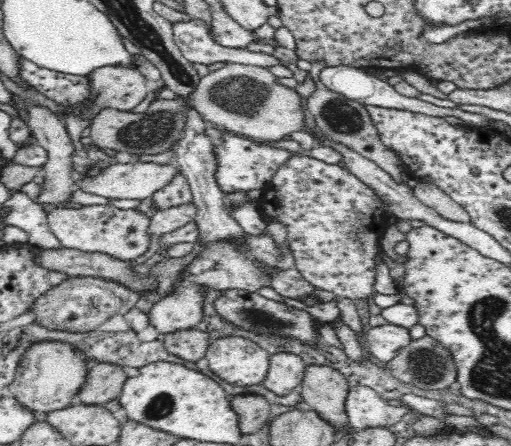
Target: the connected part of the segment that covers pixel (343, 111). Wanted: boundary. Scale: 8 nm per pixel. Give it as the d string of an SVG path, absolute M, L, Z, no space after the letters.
M315 61L312 62L312 67L308 72L313 79L316 90L308 97L306 109L310 111L310 115L314 117L316 125L320 131L324 132L326 138L342 144L346 144L348 148L360 153L364 157L371 159L377 163L386 173L396 181L396 183L403 183L402 173L405 169L404 163L398 157L395 151L388 149L383 144L378 130L374 127L370 116L362 103L346 99L344 95L330 91L319 79L319 73L322 71L323 64Z

